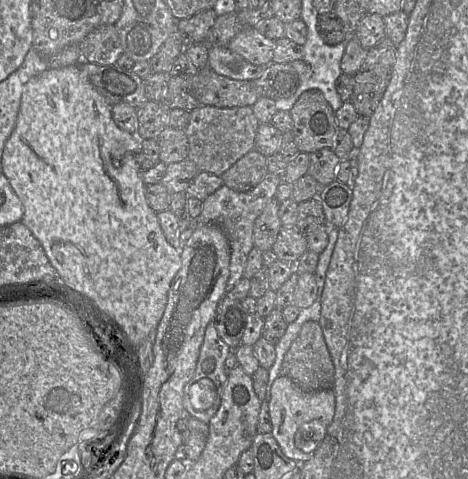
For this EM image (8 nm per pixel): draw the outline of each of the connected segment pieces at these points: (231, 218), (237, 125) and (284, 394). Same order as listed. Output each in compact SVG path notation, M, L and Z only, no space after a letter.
M268 174L253 189L247 192L236 192L223 185L209 195L202 205L199 222L213 224L220 227L225 233L230 246L230 276L227 281L227 292L243 278L243 271L248 254L254 247L253 231L254 224L265 206L271 199L275 199L276 191L283 179L275 174Z
M200 106L190 112L189 123L184 129L188 139L188 156L200 172L222 176L233 164L255 147L256 132L260 122L253 113L252 107L218 108L215 106Z
M279 376L272 384L270 391L269 414L272 424L271 434L284 455L297 463L310 460L318 450L319 442L327 435L328 428L334 419L335 408L336 400L332 389L304 392L287 376Z

